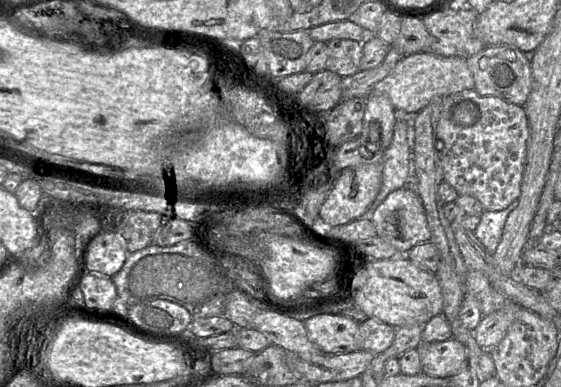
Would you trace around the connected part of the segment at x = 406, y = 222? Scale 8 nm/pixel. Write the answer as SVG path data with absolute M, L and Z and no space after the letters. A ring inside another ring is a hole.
M407 187L390 192L372 213L370 220L376 228L377 235L402 252L408 252L416 244L430 241L431 238L422 201L414 190Z

